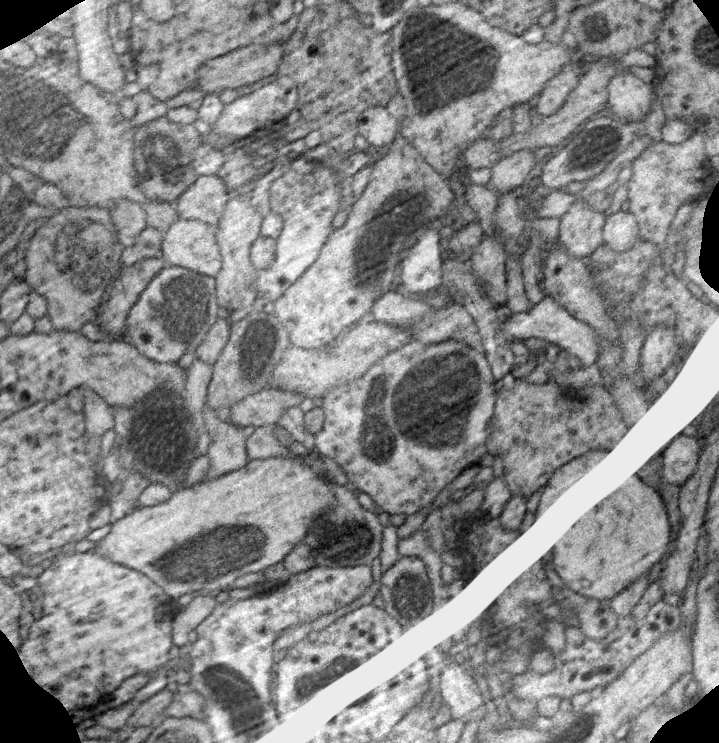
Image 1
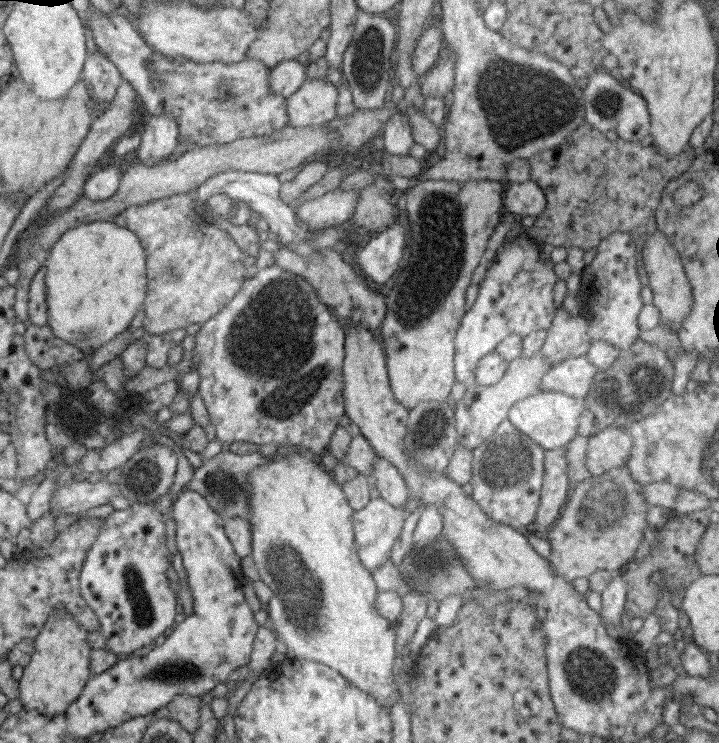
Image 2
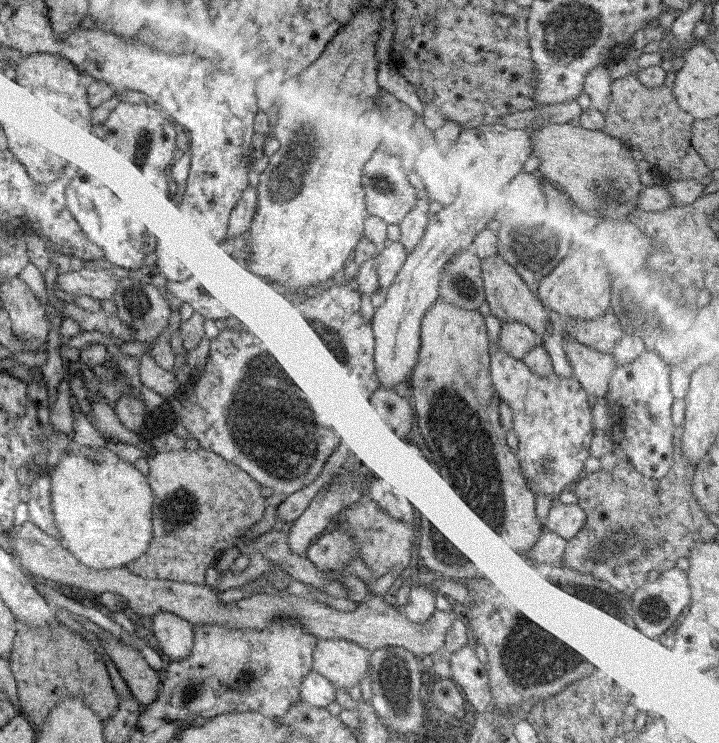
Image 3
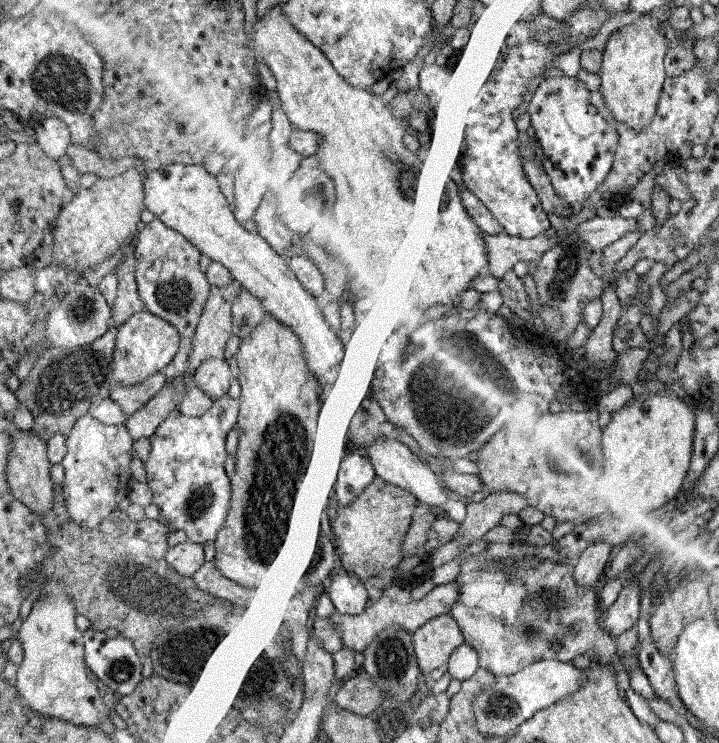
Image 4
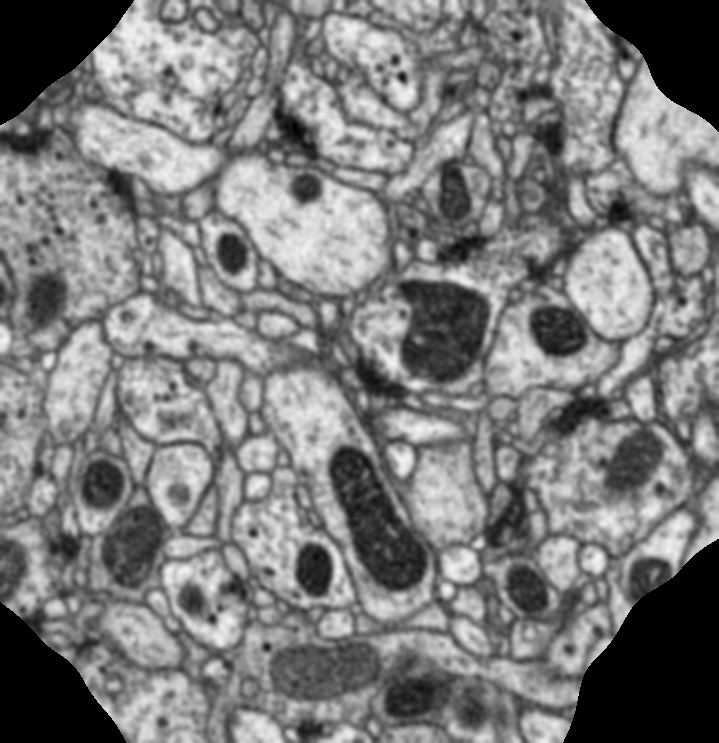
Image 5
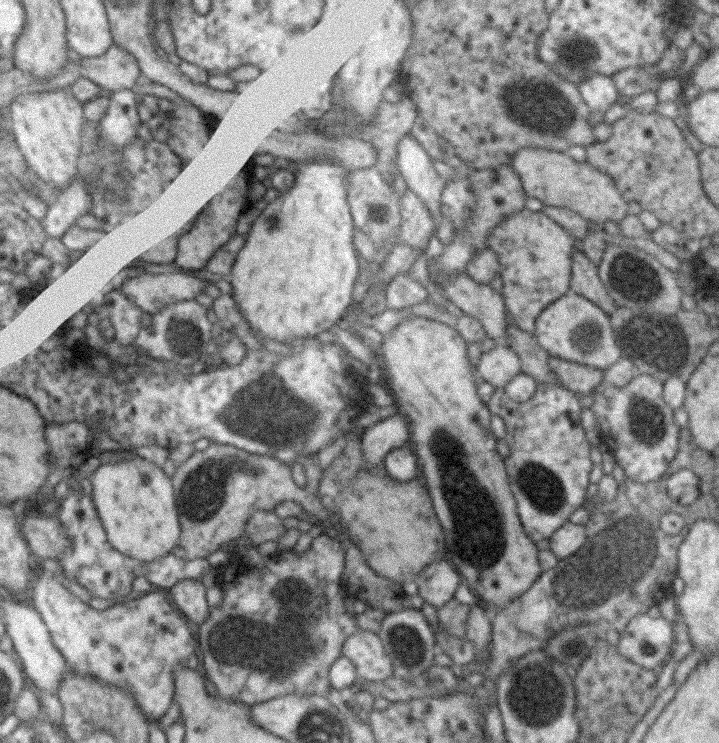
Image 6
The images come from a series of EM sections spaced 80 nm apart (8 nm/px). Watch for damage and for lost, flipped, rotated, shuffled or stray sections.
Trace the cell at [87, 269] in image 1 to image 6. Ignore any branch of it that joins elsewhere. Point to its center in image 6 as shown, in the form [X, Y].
[555, 178]

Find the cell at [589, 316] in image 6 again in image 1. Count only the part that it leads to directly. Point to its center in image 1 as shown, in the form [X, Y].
[192, 243]

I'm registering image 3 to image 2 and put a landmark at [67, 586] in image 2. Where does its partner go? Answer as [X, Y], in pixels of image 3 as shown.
[50, 195]

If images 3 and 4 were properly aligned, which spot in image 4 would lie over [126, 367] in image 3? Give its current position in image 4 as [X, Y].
[599, 315]

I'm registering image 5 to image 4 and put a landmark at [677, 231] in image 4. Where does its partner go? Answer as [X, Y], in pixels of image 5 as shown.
[522, 79]

